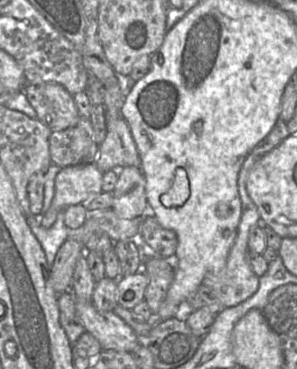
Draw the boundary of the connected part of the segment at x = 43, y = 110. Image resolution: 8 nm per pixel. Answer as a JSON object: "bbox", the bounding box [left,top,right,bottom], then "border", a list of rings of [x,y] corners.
{"bbox":[23,83,81,132],"border":[[[58,83],[26,84],[23,91],[37,119],[52,132],[71,128],[81,118],[73,95]]]}

